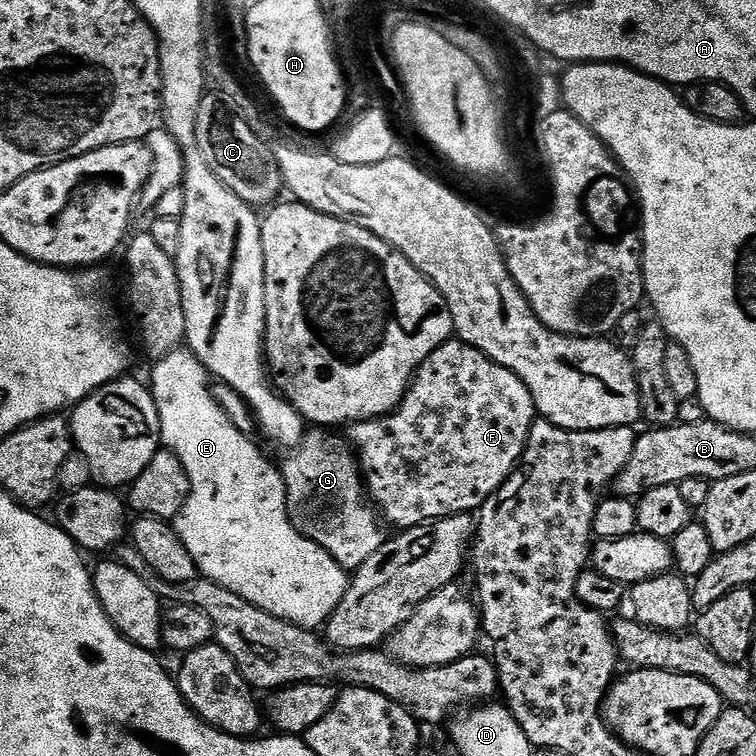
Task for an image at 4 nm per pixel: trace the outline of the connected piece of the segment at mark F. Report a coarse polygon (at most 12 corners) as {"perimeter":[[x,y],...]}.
{"perimeter":[[453,338],[346,436],[403,530],[479,510],[537,419]]}

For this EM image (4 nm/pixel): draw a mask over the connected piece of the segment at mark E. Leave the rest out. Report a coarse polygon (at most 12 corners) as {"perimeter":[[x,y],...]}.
{"perimeter":[[191,350],[155,361],[197,573],[300,628],[349,573],[290,522],[284,473]]}

